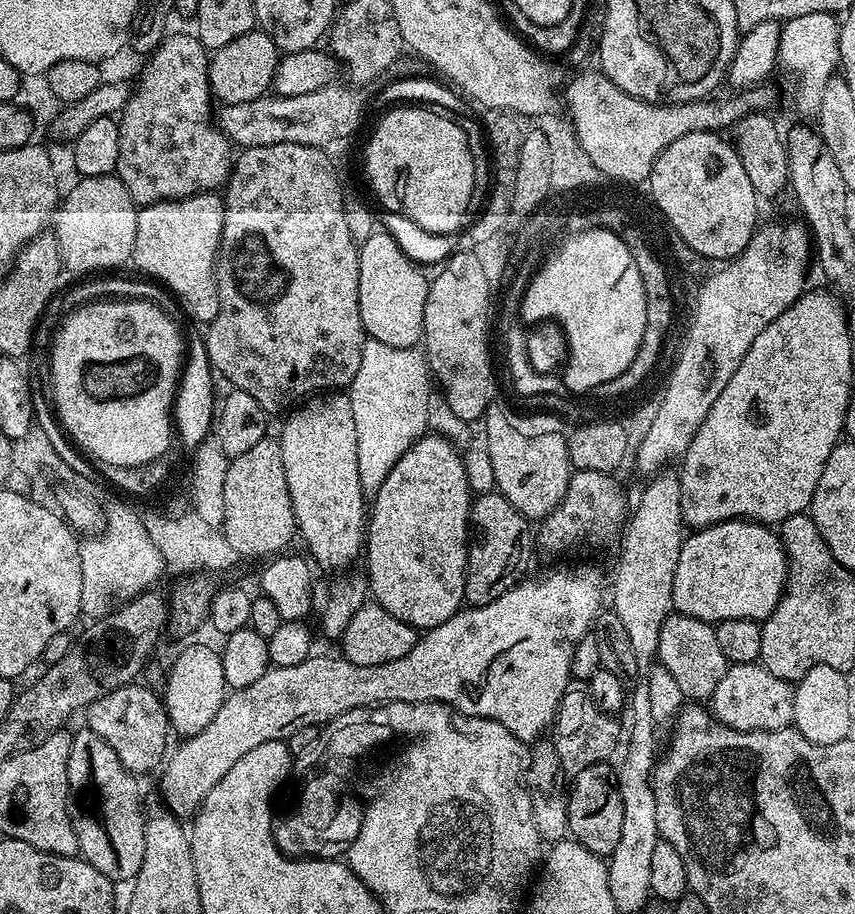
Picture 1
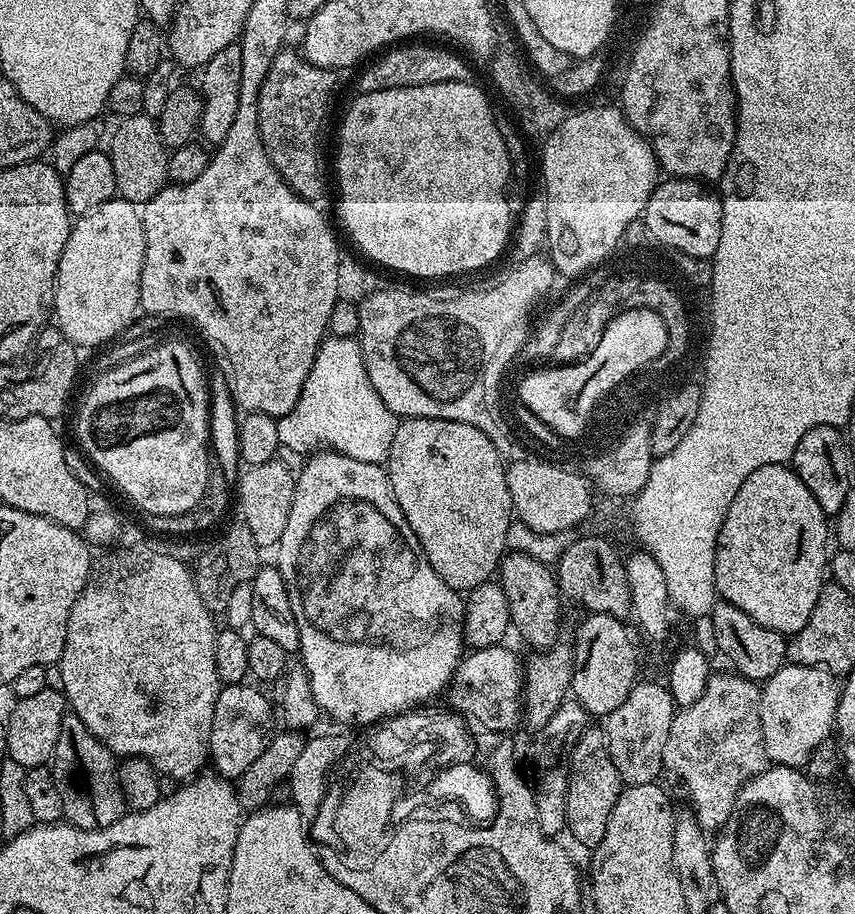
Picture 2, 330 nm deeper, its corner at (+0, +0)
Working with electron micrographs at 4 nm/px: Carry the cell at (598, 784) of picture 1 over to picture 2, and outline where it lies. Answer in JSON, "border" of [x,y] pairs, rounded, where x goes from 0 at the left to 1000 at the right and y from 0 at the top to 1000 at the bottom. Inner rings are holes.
{"border":[[[690,794],[676,810],[676,816],[671,816],[669,835],[664,837],[664,868],[660,870],[663,914],[684,923],[684,929],[696,928],[704,917],[709,917],[709,899],[713,899],[713,886],[718,886],[718,877],[723,877],[726,865],[727,854],[718,829],[713,829],[711,805],[705,795]]]}

